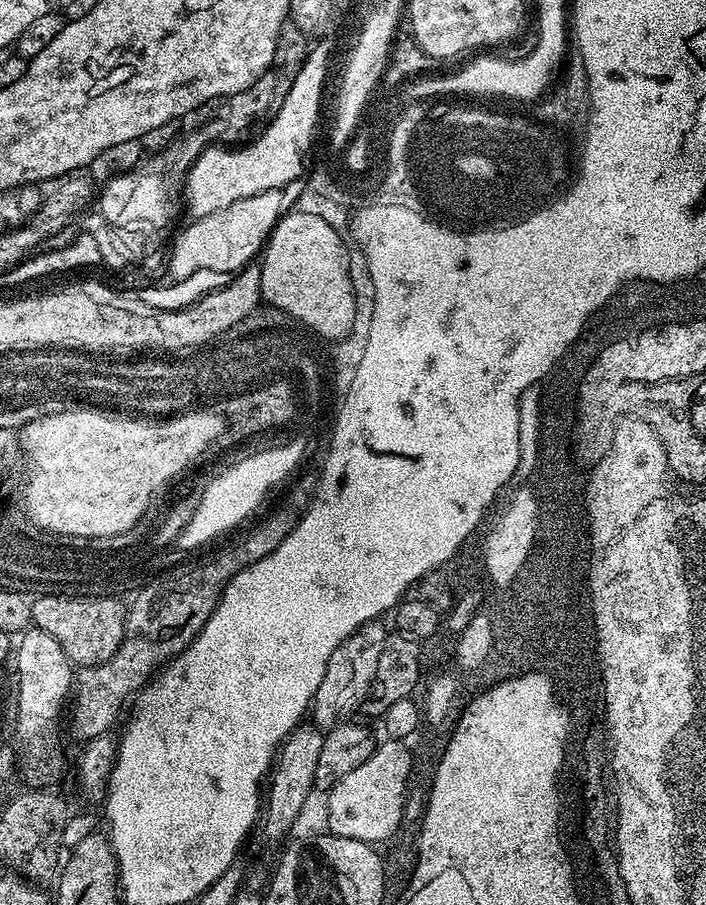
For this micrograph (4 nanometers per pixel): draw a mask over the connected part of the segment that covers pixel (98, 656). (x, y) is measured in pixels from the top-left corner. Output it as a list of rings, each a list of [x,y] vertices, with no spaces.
[[[40,596],[32,600],[33,625],[50,634],[50,638],[62,646],[65,658],[80,668],[104,664],[116,653],[124,637],[125,615],[125,605],[120,605],[112,596]]]

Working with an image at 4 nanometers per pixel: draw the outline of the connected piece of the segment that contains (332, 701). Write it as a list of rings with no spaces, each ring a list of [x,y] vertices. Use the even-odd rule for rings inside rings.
[[[369,622],[362,625],[357,632],[350,634],[350,638],[346,638],[346,642],[342,642],[342,646],[338,646],[338,650],[334,650],[334,654],[330,654],[326,674],[322,674],[322,682],[318,685],[318,690],[312,699],[310,720],[312,716],[311,723],[315,727],[329,730],[345,723],[351,717],[348,715],[367,698],[368,691],[374,688],[378,674],[378,658],[382,658],[382,646],[386,646],[386,638],[390,635],[389,629],[384,629],[382,625],[383,623],[380,622]]]

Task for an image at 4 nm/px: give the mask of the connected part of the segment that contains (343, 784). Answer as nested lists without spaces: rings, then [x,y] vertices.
[[[385,739],[383,743],[377,743],[375,751],[328,792],[328,832],[331,835],[354,838],[376,846],[379,845],[379,840],[380,843],[387,841],[389,834],[392,833],[400,809],[400,792],[403,792],[404,772],[407,772],[408,758],[404,756],[401,748],[395,746],[395,740]]]

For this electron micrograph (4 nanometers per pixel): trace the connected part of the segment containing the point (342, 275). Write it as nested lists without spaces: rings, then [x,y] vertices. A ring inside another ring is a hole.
[[[292,210],[277,221],[263,249],[264,260],[259,261],[263,303],[284,311],[297,325],[331,342],[348,335],[358,307],[352,289],[352,264],[342,237],[322,218]]]

